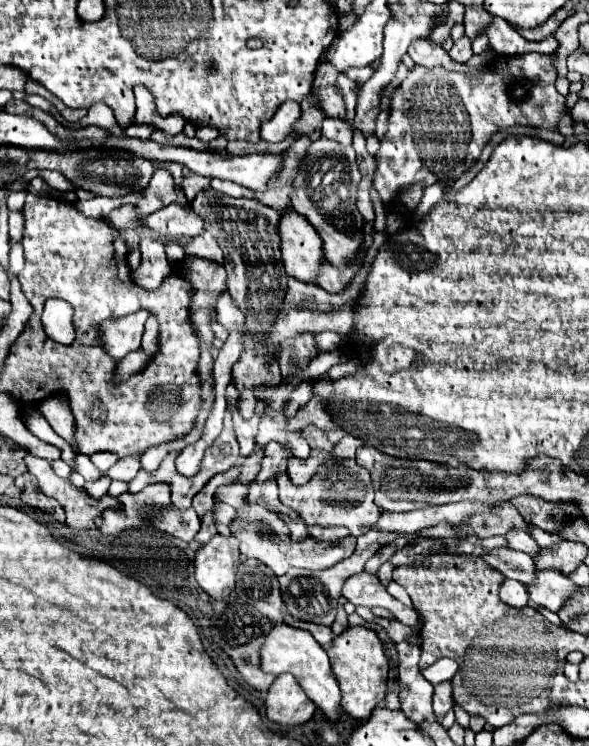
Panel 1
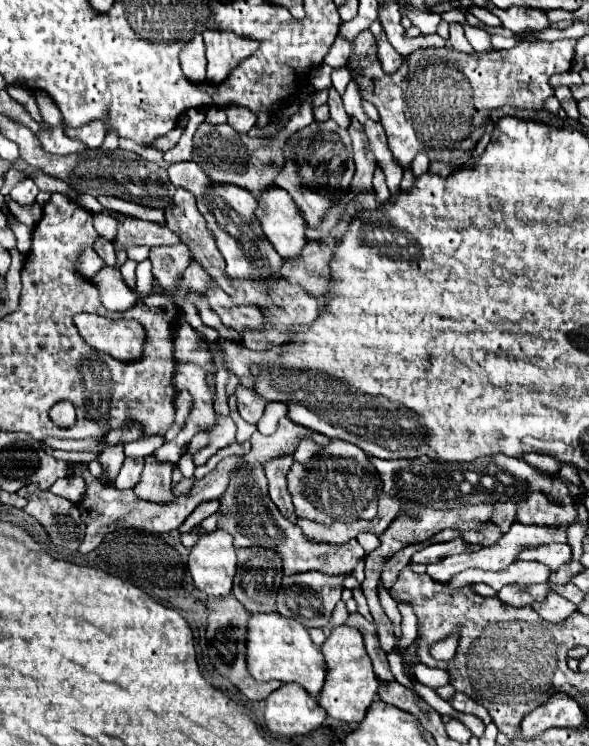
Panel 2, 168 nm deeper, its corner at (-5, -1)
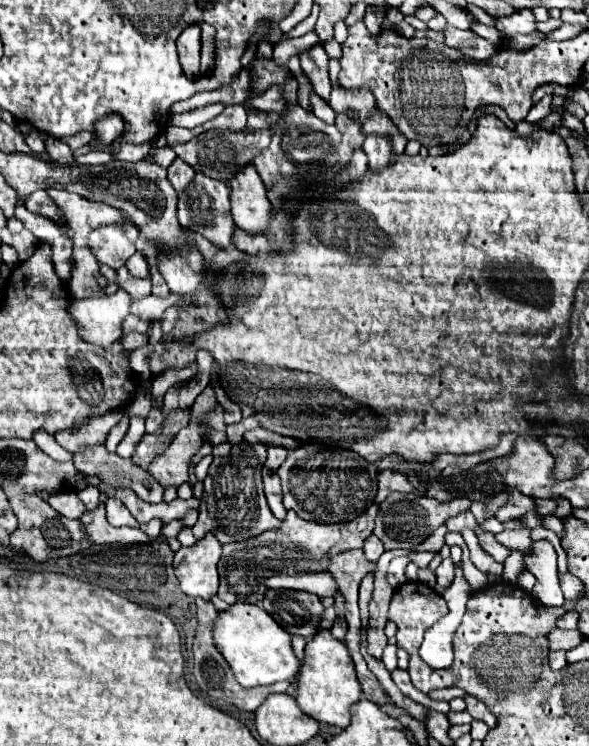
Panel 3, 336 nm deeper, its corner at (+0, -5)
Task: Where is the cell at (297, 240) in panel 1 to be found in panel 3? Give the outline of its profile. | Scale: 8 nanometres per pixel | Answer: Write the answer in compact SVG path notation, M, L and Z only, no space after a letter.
M246 166L234 182L228 182L232 190L232 216L238 228L256 236L266 234L272 222L272 204L266 196L266 188L254 166Z

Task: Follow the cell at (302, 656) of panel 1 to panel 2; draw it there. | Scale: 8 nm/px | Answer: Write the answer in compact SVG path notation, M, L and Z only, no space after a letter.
M279 612L251 614L251 618L247 620L245 646L247 646L247 668L255 680L295 682L303 686L313 698L319 694L319 688L323 688L323 682L325 682L323 654L311 642L309 632L293 618L285 618Z

